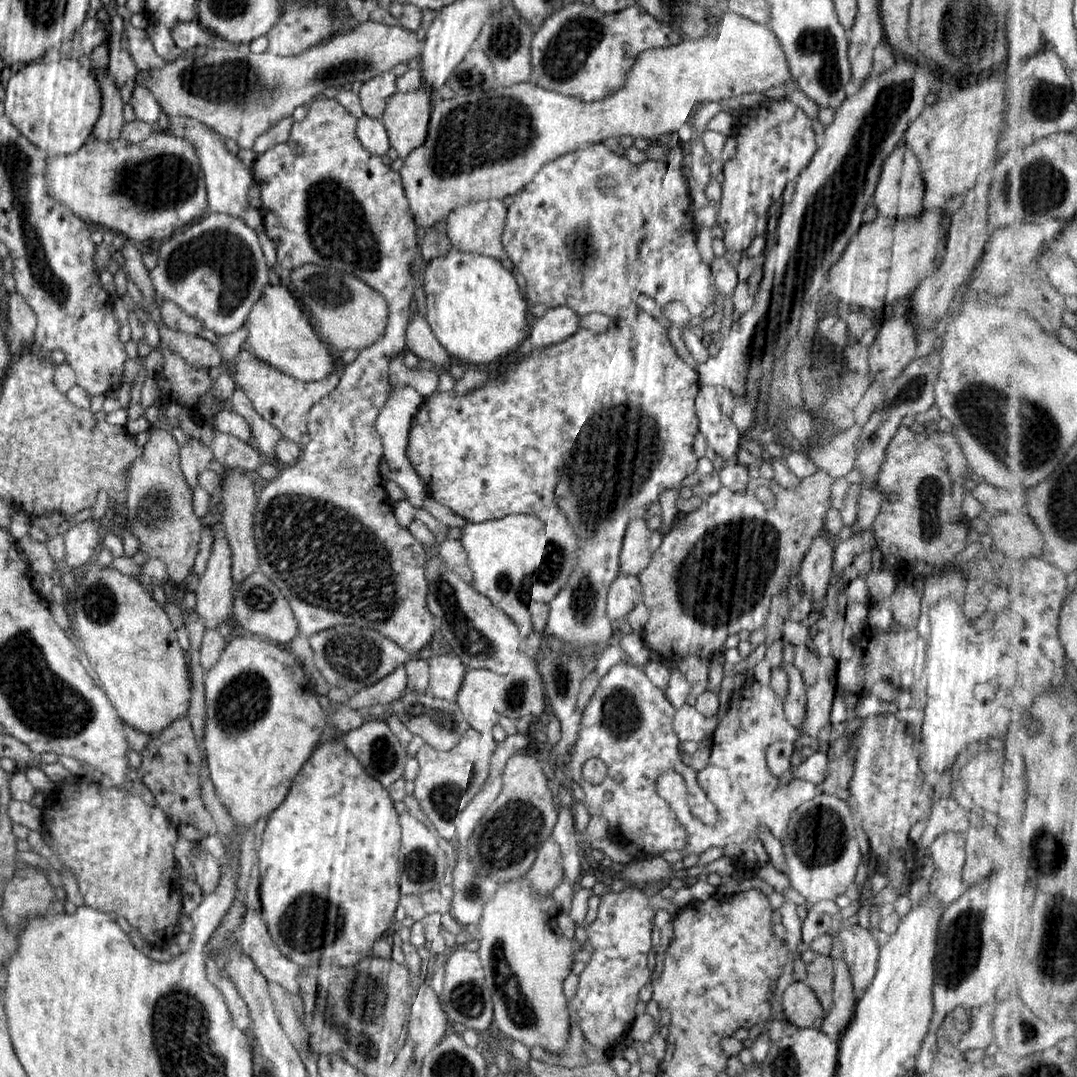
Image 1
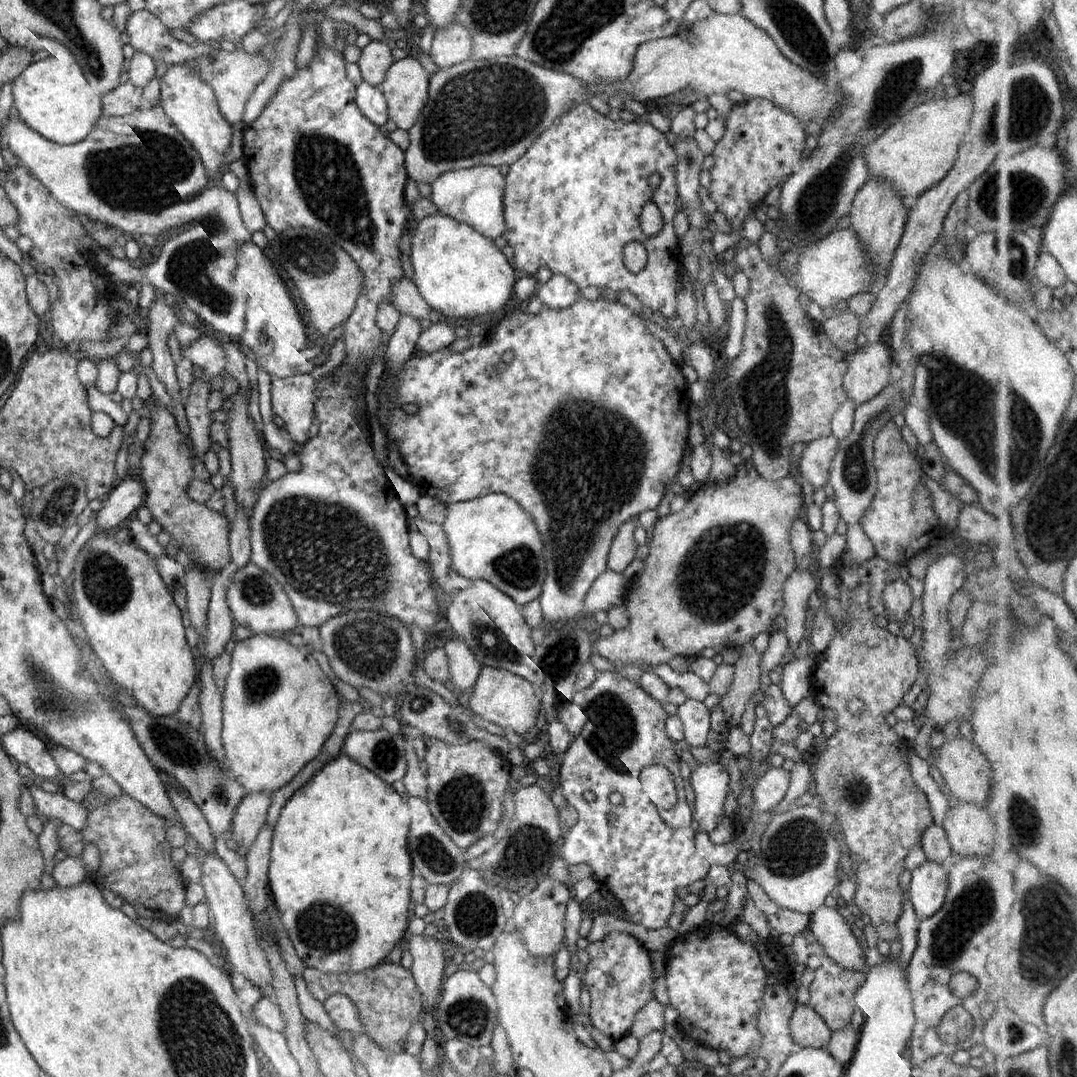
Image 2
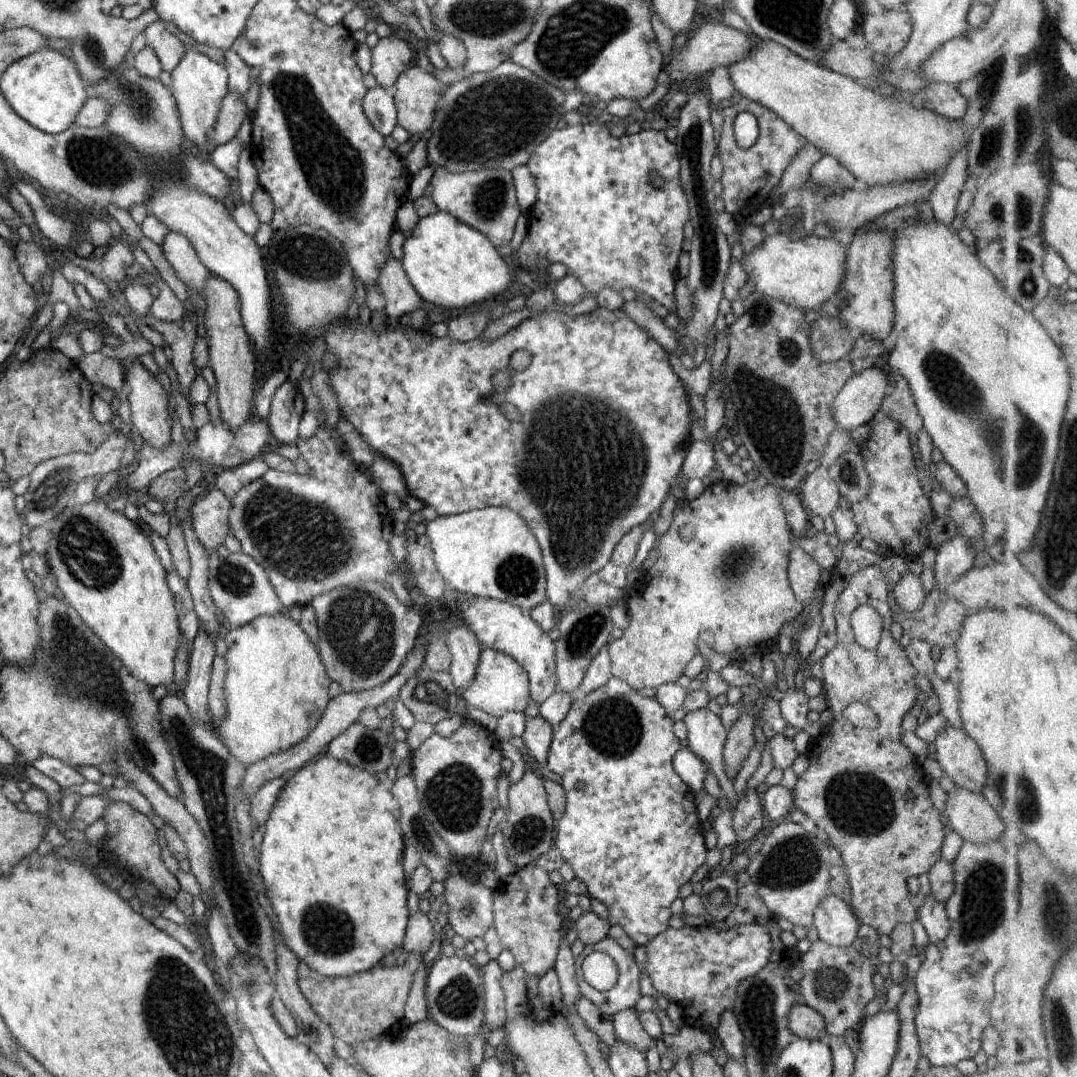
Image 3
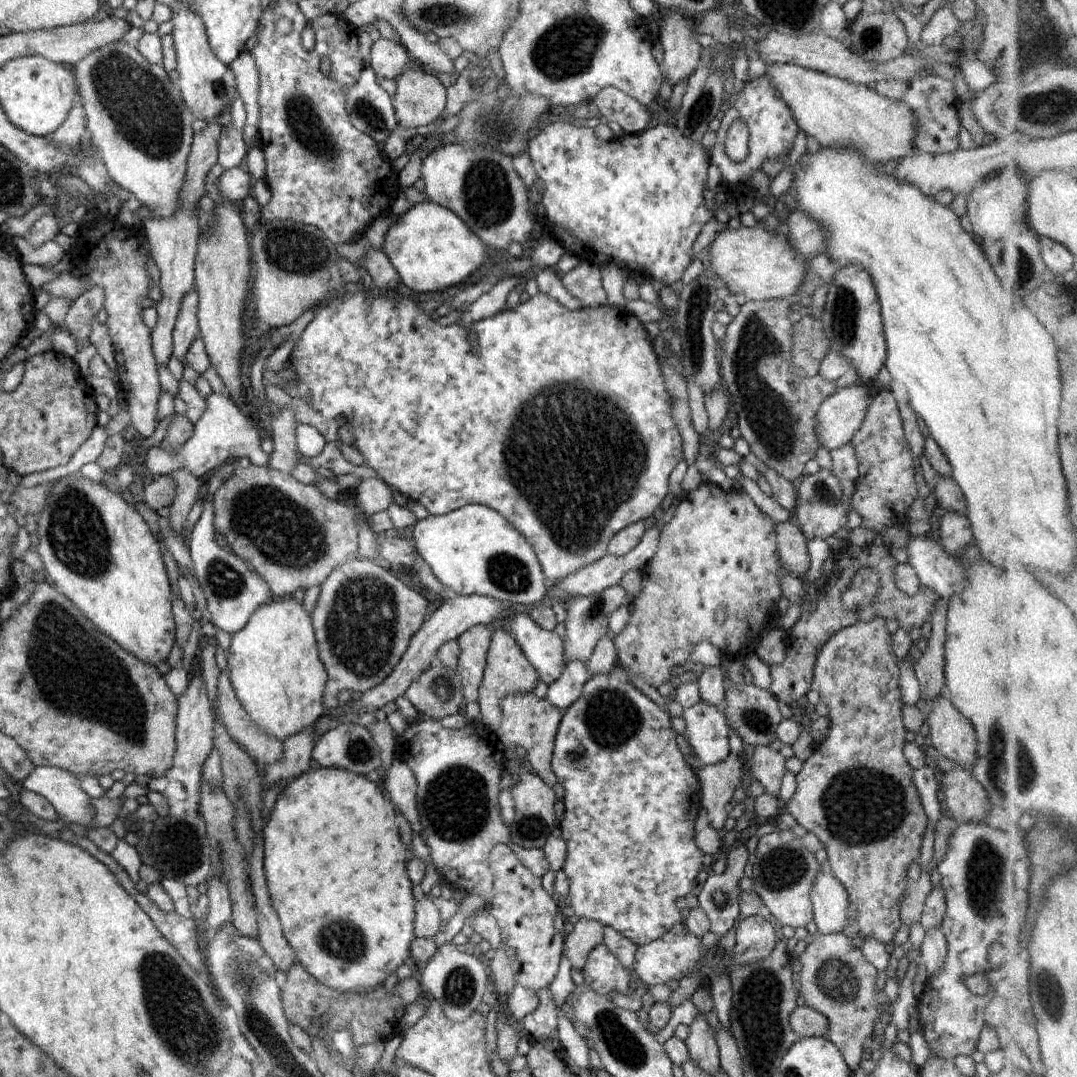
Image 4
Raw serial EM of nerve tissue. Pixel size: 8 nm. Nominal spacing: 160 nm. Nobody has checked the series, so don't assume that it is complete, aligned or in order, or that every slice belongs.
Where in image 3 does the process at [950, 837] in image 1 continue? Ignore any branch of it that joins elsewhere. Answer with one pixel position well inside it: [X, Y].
[932, 915]

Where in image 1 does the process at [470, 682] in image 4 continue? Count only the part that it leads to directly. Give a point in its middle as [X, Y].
[447, 675]

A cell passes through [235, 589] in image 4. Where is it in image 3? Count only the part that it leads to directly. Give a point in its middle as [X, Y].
[240, 589]

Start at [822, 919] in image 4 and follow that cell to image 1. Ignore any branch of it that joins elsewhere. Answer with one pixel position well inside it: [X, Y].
[861, 953]

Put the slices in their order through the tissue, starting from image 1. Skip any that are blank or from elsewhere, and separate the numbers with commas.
1, 2, 3, 4

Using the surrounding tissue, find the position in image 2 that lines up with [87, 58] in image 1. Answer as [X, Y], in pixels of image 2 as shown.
[83, 35]

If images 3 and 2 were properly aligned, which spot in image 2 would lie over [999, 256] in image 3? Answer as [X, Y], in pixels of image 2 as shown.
[991, 247]

